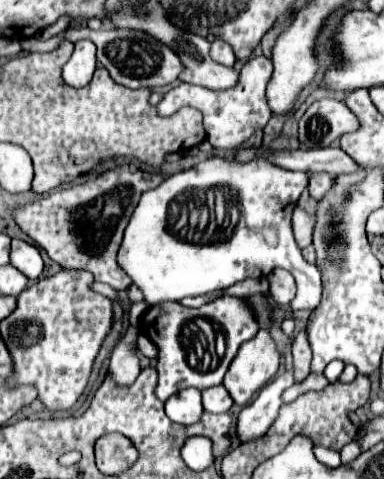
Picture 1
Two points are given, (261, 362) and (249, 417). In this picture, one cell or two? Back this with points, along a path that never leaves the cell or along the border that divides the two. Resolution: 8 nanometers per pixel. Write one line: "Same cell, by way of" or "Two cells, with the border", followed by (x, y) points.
Two cells, with the border (242, 408), (252, 403), (253, 399), (260, 393), (260, 390), (281, 371)

